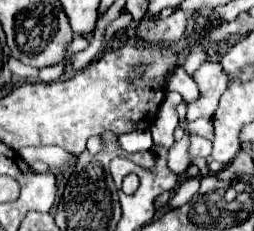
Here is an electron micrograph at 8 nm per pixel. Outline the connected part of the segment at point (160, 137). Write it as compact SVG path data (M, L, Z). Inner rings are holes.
M166 93L164 103L160 107L160 113L156 121L152 123L150 131L154 135L154 145L160 145L164 149L170 149L174 141L174 129L178 127L178 113L176 107L182 103L182 97L178 93Z

